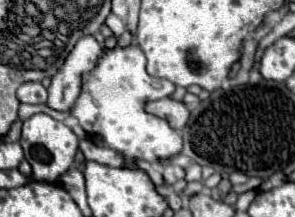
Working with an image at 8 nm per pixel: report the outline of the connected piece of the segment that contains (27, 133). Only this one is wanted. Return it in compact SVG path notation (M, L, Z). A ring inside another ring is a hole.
M34 114L22 126L20 146L24 150L24 158L32 166L32 176L38 182L56 182L58 176L62 176L66 170L74 166L74 158L78 152L78 138L64 122L58 122L48 114Z

